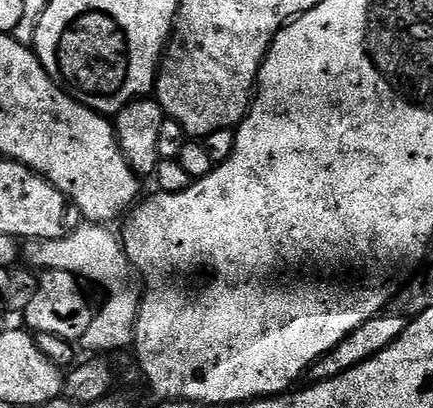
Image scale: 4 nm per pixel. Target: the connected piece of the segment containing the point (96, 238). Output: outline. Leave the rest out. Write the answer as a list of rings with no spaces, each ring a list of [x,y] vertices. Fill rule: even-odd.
[[[89,222],[81,225],[58,240],[48,240],[37,245],[30,260],[38,270],[52,272],[70,272],[83,281],[91,280],[102,287],[106,295],[106,305],[95,315],[92,326],[80,338],[80,344],[87,348],[90,354],[110,354],[113,348],[129,349],[134,342],[134,329],[138,326],[140,311],[140,296],[134,293],[135,281],[132,279],[132,269],[117,235],[109,231],[109,227]],[[130,276],[131,280],[130,281]],[[134,283],[134,284],[133,284]]]

